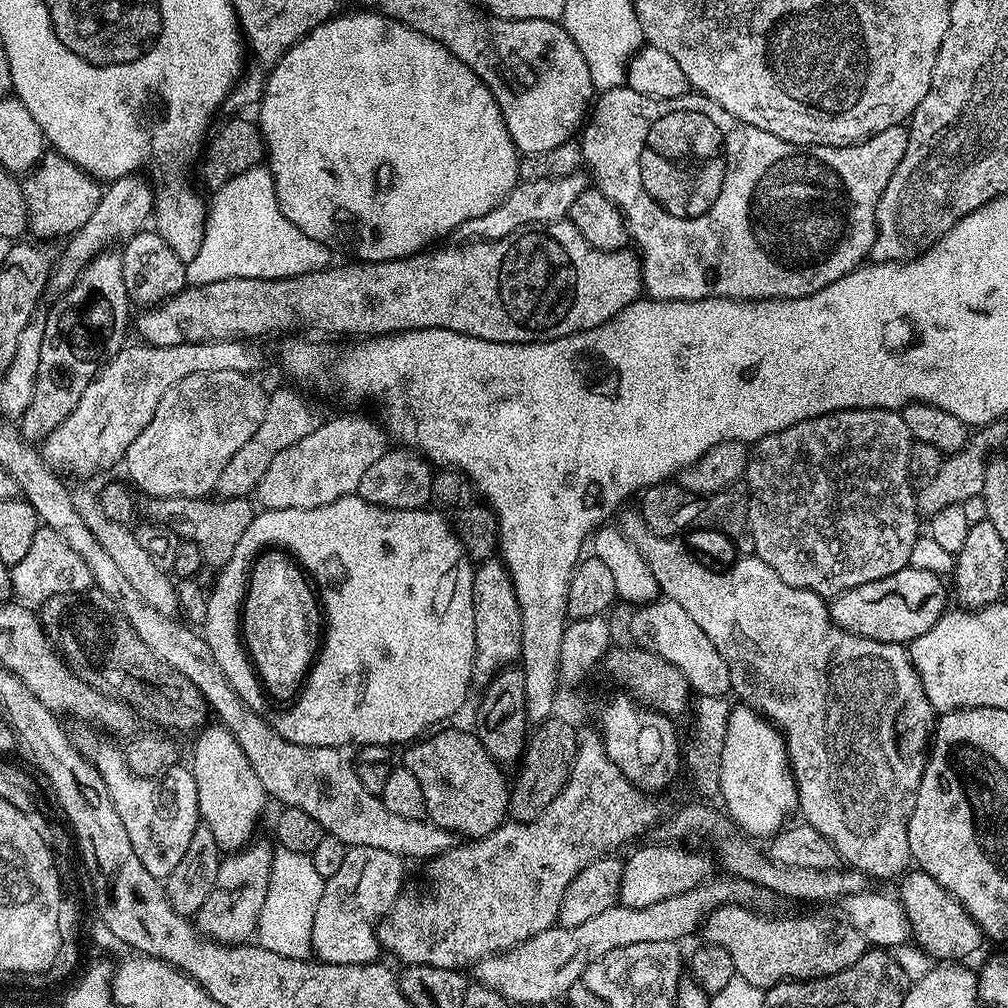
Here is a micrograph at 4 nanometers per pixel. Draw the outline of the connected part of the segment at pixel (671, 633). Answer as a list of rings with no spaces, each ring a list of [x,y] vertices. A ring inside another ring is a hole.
[[[657,598],[651,602],[643,603],[640,608],[631,613],[628,620],[628,628],[631,639],[641,648],[648,649],[649,652],[656,653],[670,666],[674,666],[684,676],[684,681],[688,683],[689,689],[697,697],[706,695],[727,697],[732,692],[730,682],[730,670],[718,654],[718,646],[706,638],[702,626],[678,606],[678,602],[667,598]]]

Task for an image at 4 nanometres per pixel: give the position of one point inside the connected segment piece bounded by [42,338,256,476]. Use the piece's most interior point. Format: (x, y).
(120, 400)

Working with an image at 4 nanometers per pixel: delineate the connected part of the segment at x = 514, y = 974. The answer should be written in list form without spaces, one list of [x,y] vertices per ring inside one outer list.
[[[739,878],[716,879],[709,879],[694,890],[686,890],[682,894],[671,896],[662,902],[654,902],[654,906],[631,908],[618,902],[613,908],[602,910],[602,914],[598,914],[598,918],[590,918],[590,922],[582,922],[582,926],[574,926],[573,928],[553,926],[547,928],[542,934],[517,944],[514,948],[509,948],[507,952],[498,952],[494,956],[487,956],[485,960],[476,961],[474,965],[475,979],[490,990],[502,994],[505,1000],[513,1005],[548,1004],[551,1000],[558,999],[559,996],[561,999],[576,984],[581,983],[584,971],[594,962],[598,962],[598,958],[602,958],[608,952],[618,950],[622,946],[635,946],[638,942],[679,941],[680,936],[686,935],[687,932],[692,932],[695,928],[697,931],[703,925],[708,913],[720,908],[723,904],[730,904],[735,901],[735,903],[745,906],[756,906],[759,905],[759,900],[766,896],[765,889],[760,888],[757,884],[750,883],[748,880]]]

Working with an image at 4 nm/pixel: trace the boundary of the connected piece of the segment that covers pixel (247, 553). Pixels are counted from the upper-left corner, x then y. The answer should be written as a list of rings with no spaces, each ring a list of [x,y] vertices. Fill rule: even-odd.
[[[353,494],[353,495],[350,495],[350,496],[343,496],[343,497],[342,497],[342,498],[338,498],[338,499],[337,499],[337,500],[335,500],[335,501],[334,501],[334,502],[330,502],[330,503],[329,503],[329,504],[327,504],[327,505],[326,505],[326,506],[314,506],[314,507],[313,507],[313,508],[291,508],[291,509],[290,509],[290,510],[274,510],[274,509],[273,509],[273,508],[269,508],[269,509],[267,509],[267,510],[260,510],[260,511],[257,511],[257,512],[256,512],[256,513],[255,513],[255,515],[253,515],[253,518],[252,518],[252,521],[251,521],[251,522],[250,522],[250,526],[246,526],[246,534],[242,534],[242,542],[238,542],[238,547],[237,547],[237,548],[235,548],[235,549],[234,549],[234,558],[230,558],[230,562],[226,562],[226,563],[225,563],[225,564],[224,564],[224,567],[223,567],[223,568],[221,568],[221,569],[219,569],[219,572],[218,572],[218,575],[217,575],[217,576],[220,576],[220,577],[218,577],[218,578],[217,578],[217,580],[216,580],[216,585],[214,585],[214,586],[213,586],[213,588],[212,588],[212,586],[211,586],[211,588],[210,588],[210,595],[209,595],[209,597],[208,597],[208,616],[207,616],[207,617],[206,617],[206,619],[204,619],[204,623],[203,623],[203,625],[202,625],[202,628],[203,628],[203,631],[204,631],[204,632],[205,632],[205,633],[206,633],[206,637],[207,637],[207,639],[208,639],[208,642],[209,642],[209,646],[210,646],[210,648],[211,648],[211,649],[212,649],[212,651],[213,651],[213,652],[214,652],[214,658],[216,658],[216,659],[217,659],[217,662],[218,662],[218,664],[219,664],[219,666],[220,666],[220,667],[221,667],[221,668],[222,668],[222,673],[224,673],[224,674],[225,674],[225,676],[226,676],[226,678],[227,678],[227,679],[228,679],[228,682],[229,682],[229,684],[230,684],[230,686],[232,686],[232,687],[233,687],[233,688],[234,688],[234,690],[236,690],[236,691],[237,691],[237,694],[238,694],[238,695],[240,695],[240,696],[241,696],[241,698],[242,698],[242,701],[243,701],[243,702],[246,702],[246,704],[247,704],[247,705],[248,705],[248,707],[249,707],[249,708],[250,708],[250,710],[252,710],[252,711],[254,711],[254,712],[256,712],[256,713],[257,713],[257,714],[258,714],[258,715],[260,715],[260,716],[263,716],[263,717],[264,717],[264,721],[265,721],[265,723],[266,723],[266,724],[268,724],[268,725],[269,725],[269,727],[271,727],[271,728],[273,728],[273,730],[274,730],[274,731],[276,731],[276,732],[277,732],[277,733],[278,733],[278,735],[280,735],[280,736],[281,736],[281,737],[282,737],[282,738],[284,738],[284,739],[285,739],[285,740],[288,740],[288,741],[290,741],[290,743],[298,743],[298,744],[301,744],[301,745],[302,745],[302,746],[308,746],[308,747],[332,747],[332,748],[338,748],[338,749],[343,749],[343,748],[344,748],[344,747],[345,747],[345,745],[344,745],[344,744],[356,744],[356,745],[355,745],[355,746],[363,746],[363,745],[366,745],[366,744],[387,744],[387,745],[389,745],[389,746],[395,746],[395,744],[404,744],[404,743],[405,743],[405,744],[404,744],[404,745],[407,745],[407,744],[408,744],[408,743],[409,743],[409,742],[412,742],[412,741],[415,741],[415,740],[416,740],[416,739],[417,739],[417,738],[420,738],[420,737],[423,737],[423,736],[424,736],[424,735],[425,735],[425,733],[427,733],[427,732],[428,732],[428,731],[429,731],[429,730],[432,730],[432,729],[435,729],[435,728],[436,728],[436,727],[437,727],[437,726],[440,726],[440,725],[443,725],[443,724],[444,724],[444,723],[445,723],[445,722],[448,722],[448,721],[444,721],[444,722],[443,722],[443,720],[448,720],[448,719],[450,719],[450,718],[451,718],[451,716],[452,716],[452,715],[454,715],[454,714],[455,714],[455,712],[456,712],[456,711],[458,711],[458,710],[459,710],[459,708],[460,708],[460,707],[462,707],[462,706],[463,706],[463,704],[464,704],[464,699],[466,699],[466,698],[467,698],[467,696],[468,696],[468,687],[470,687],[470,686],[471,686],[471,687],[473,687],[473,684],[474,684],[474,681],[473,681],[473,678],[472,678],[472,667],[473,667],[473,666],[474,666],[474,606],[473,606],[473,605],[472,605],[472,574],[473,574],[473,571],[474,571],[474,564],[473,564],[473,561],[471,561],[471,560],[469,560],[469,559],[468,559],[468,557],[467,557],[467,556],[465,556],[465,554],[464,554],[464,549],[463,549],[463,548],[461,548],[461,547],[460,547],[460,540],[459,540],[459,538],[458,538],[458,537],[456,537],[456,534],[455,534],[455,532],[453,532],[453,531],[452,531],[452,526],[451,526],[451,523],[449,523],[449,521],[448,521],[448,520],[447,520],[447,519],[445,519],[445,517],[444,517],[444,520],[443,520],[443,518],[442,518],[442,517],[440,517],[440,516],[439,516],[439,514],[438,514],[438,513],[436,513],[436,512],[432,512],[432,511],[433,511],[433,510],[429,510],[429,509],[428,509],[428,508],[419,508],[419,509],[418,509],[418,510],[394,510],[394,509],[393,509],[393,508],[383,508],[383,507],[382,507],[382,506],[374,506],[374,505],[373,505],[373,504],[371,504],[371,503],[370,503],[370,502],[366,502],[366,501],[365,501],[365,500],[364,500],[364,499],[363,499],[363,498],[361,498],[361,497],[360,497],[360,496],[357,496],[357,495],[355,495],[355,494]]]

